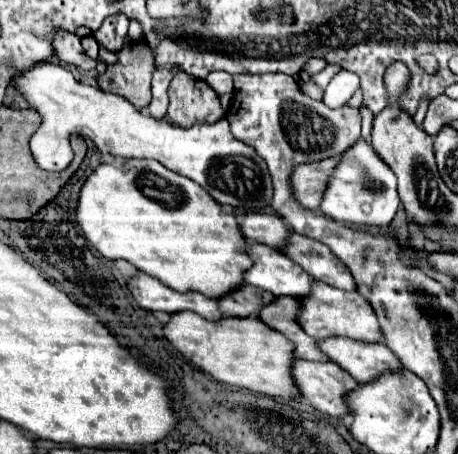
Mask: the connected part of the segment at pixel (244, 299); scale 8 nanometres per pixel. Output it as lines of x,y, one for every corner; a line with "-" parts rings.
244,284
240,286
240,290
234,290
232,294
224,296
224,298
216,298
216,304
220,306
220,310
226,316
258,316
258,310
272,302
272,294
268,294
266,290
260,290
256,286

